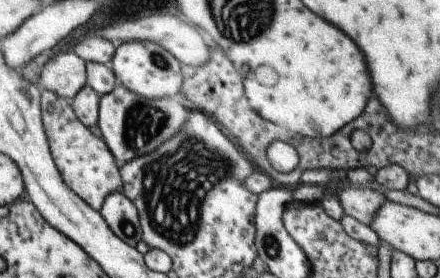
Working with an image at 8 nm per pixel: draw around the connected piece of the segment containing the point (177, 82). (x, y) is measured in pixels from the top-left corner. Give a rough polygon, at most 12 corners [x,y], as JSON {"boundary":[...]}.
{"boundary":[[125,41],[109,66],[149,99],[184,85],[180,61],[153,41]]}

